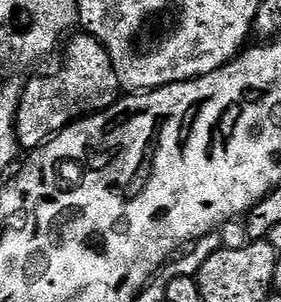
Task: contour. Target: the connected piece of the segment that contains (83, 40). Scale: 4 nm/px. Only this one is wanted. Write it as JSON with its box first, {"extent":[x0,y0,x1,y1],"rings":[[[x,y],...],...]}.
{"extent":[16,32,122,151],"rings":[[[81,32],[79,36],[71,38],[73,41],[68,45],[68,54],[53,77],[33,76],[25,84],[24,93],[20,96],[20,110],[16,113],[16,139],[21,150],[31,151],[45,145],[67,125],[109,109],[120,100],[122,90],[110,55],[98,39],[86,32]]]}

